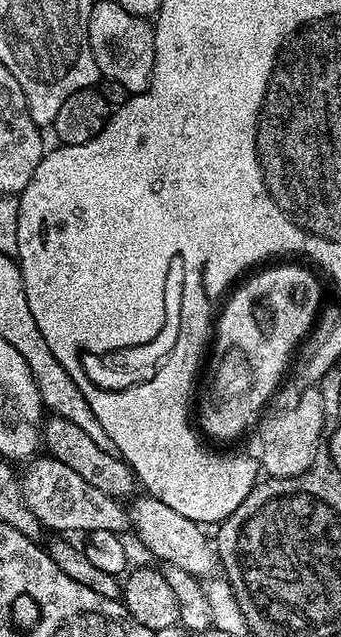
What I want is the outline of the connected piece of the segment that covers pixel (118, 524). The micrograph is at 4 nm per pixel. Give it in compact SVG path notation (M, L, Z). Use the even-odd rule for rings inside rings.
M36 457L26 464L27 472L22 472L21 486L23 488L23 502L39 518L40 524L44 528L47 527L51 533L67 533L63 531L83 531L82 533L90 533L93 531L113 531L116 533L125 533L131 531L131 516L124 504L120 500L109 497L105 493L101 493L101 489L97 489L94 485L89 485L89 481L85 481L85 477L73 473L73 469L69 469L69 465L61 465L61 461L50 457Z

